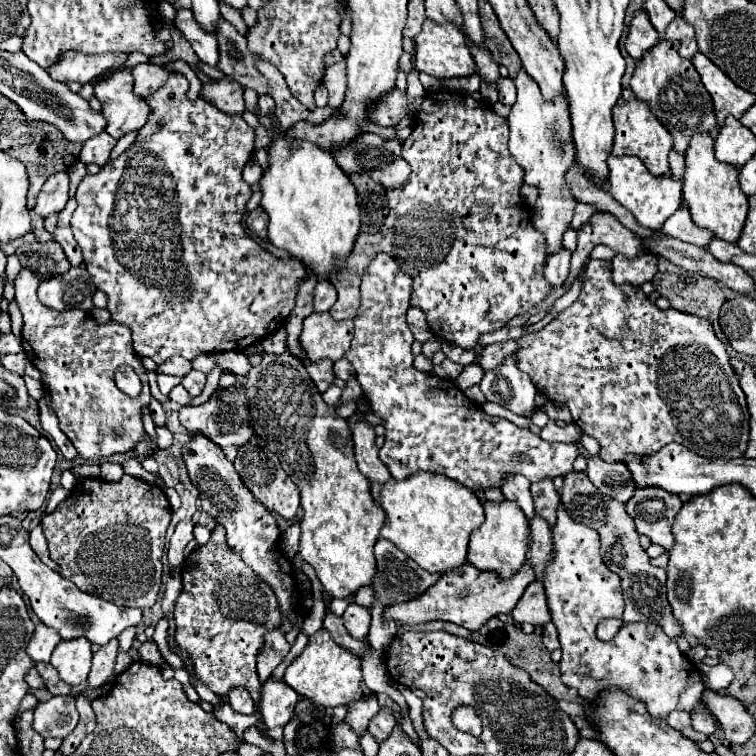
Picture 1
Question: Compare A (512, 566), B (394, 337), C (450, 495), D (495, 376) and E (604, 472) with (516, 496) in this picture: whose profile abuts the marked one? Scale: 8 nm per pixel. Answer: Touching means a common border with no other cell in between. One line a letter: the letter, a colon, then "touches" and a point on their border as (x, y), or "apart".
A: touches (519, 507)
B: touches (514, 475)
C: apart
D: apart
E: apart

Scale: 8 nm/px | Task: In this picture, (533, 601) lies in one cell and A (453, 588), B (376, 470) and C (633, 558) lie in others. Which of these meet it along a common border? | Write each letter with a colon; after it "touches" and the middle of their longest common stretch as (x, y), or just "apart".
A: touches (521, 596)
B: apart
C: apart

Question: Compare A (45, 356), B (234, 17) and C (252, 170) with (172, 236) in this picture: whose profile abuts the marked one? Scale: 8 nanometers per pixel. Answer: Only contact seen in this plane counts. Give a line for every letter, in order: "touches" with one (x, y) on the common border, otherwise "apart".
A: touches (129, 331)
B: apart
C: touches (242, 173)

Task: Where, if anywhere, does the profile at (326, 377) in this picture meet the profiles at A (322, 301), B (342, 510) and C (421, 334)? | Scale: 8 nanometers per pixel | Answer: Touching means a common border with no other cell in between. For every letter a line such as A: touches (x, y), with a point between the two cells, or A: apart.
A: apart
B: touches (312, 379)
C: apart

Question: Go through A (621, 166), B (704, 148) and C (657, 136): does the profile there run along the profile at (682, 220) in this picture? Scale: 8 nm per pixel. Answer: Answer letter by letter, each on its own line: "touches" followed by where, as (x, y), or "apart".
A: touches (671, 215)
B: touches (693, 220)
C: apart

